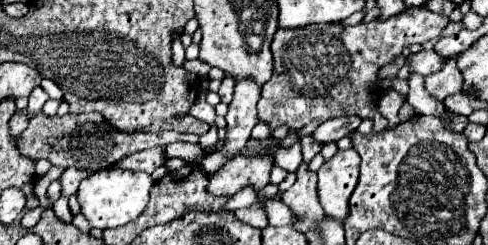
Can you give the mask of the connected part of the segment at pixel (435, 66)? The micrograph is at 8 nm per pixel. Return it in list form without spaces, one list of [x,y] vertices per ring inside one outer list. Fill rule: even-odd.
[[[421,50],[417,54],[411,54],[411,70],[419,72],[421,76],[429,76],[433,72],[439,72],[445,64],[445,58],[439,56],[435,50]]]

